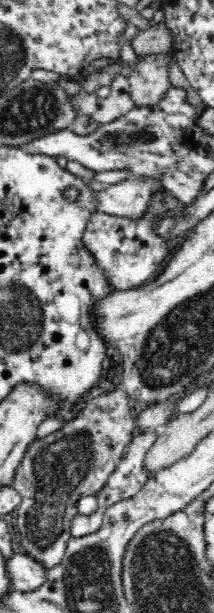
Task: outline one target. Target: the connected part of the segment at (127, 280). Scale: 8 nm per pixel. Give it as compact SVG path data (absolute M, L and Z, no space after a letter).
M163 189L149 201L148 215L140 221L131 221L124 217L114 217L108 213L96 212L92 215L88 227L83 235L83 244L100 266L101 271L110 277L114 289L128 291L140 288L142 283L147 284L164 267L170 257L168 255L168 242L164 237L154 234L153 216L159 214L172 214L178 216L183 211L182 202Z

